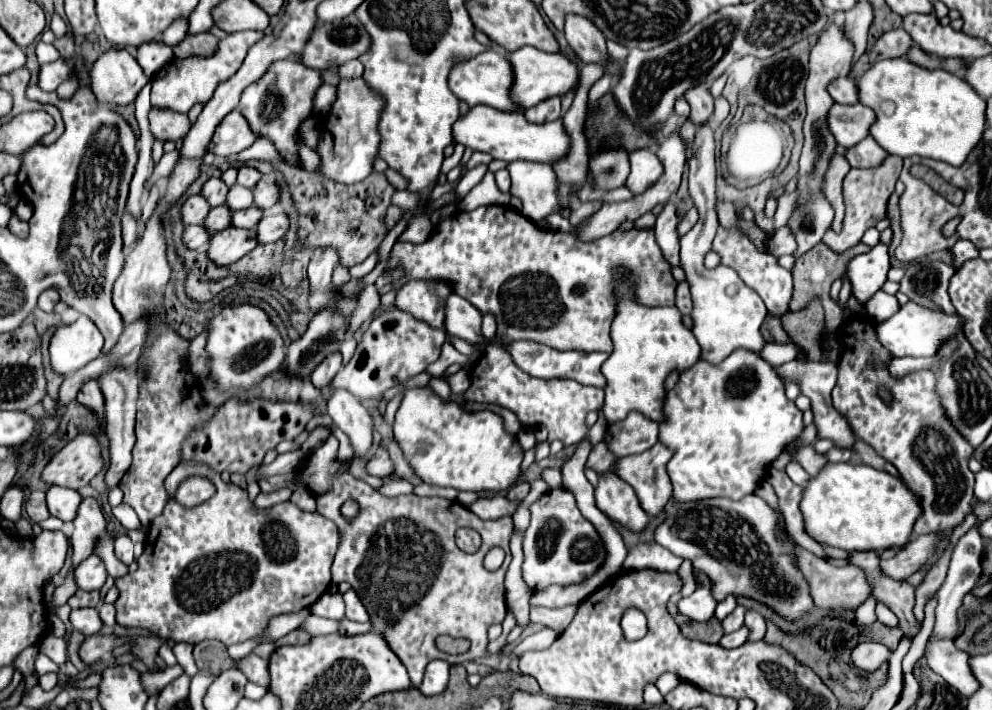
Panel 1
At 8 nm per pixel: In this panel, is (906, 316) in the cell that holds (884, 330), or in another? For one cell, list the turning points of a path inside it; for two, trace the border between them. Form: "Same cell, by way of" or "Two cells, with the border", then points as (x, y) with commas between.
Same cell, by way of (895, 323)

